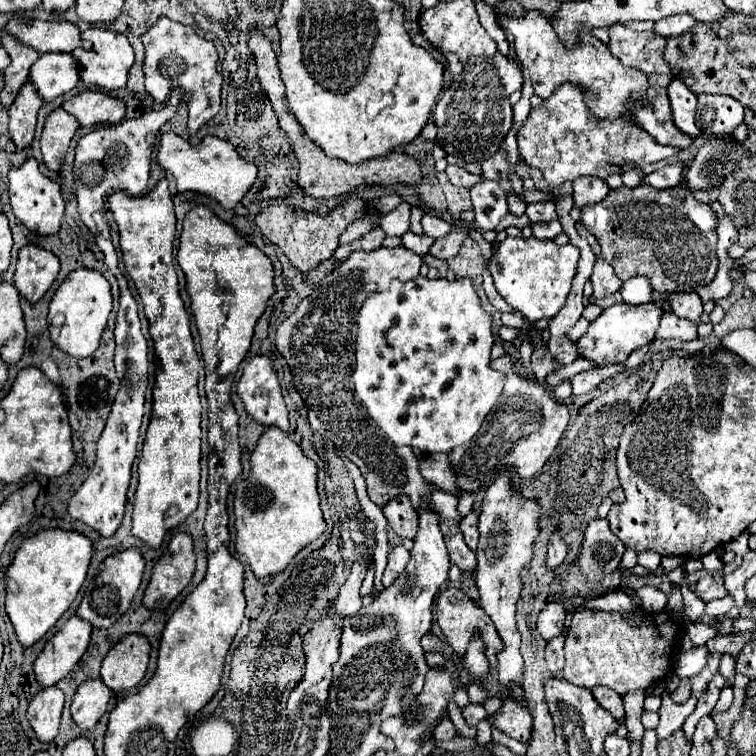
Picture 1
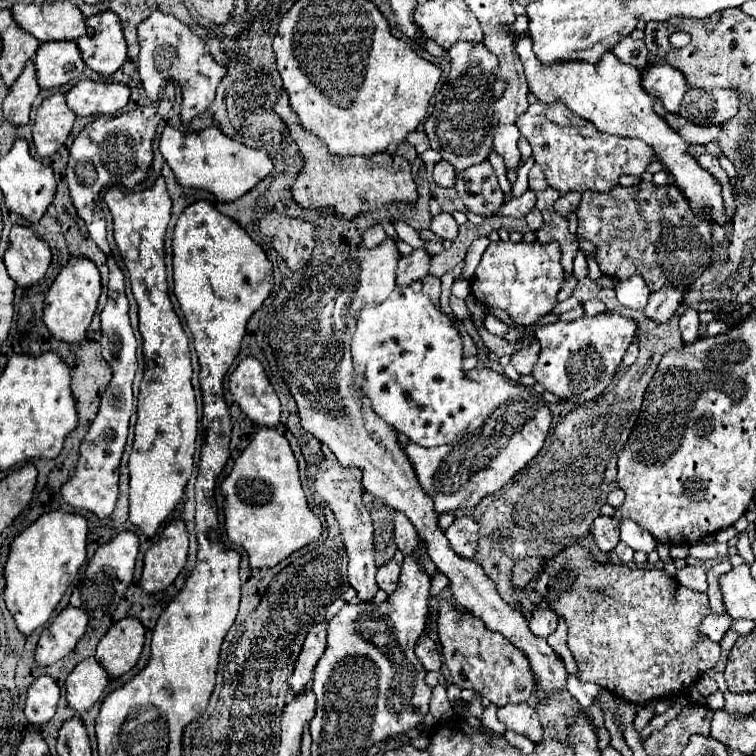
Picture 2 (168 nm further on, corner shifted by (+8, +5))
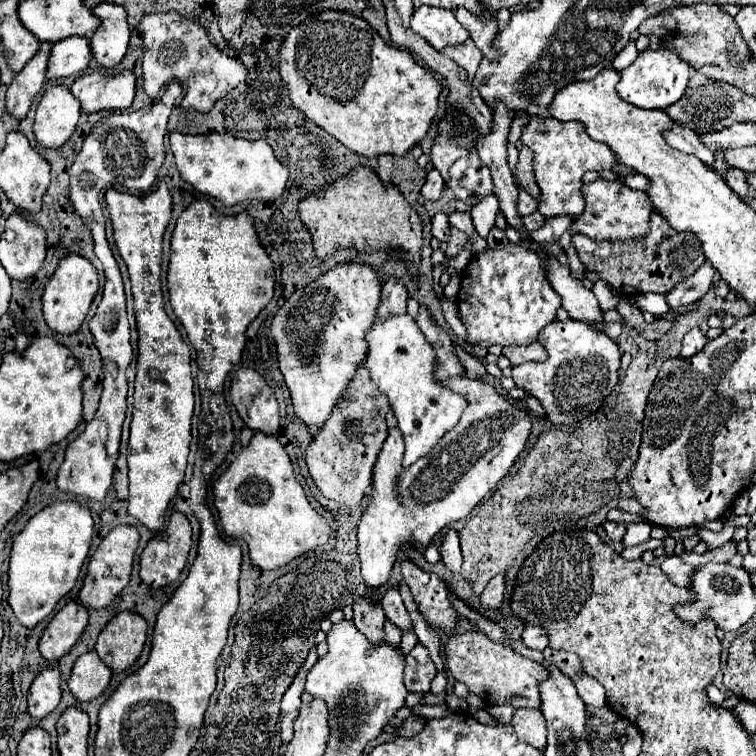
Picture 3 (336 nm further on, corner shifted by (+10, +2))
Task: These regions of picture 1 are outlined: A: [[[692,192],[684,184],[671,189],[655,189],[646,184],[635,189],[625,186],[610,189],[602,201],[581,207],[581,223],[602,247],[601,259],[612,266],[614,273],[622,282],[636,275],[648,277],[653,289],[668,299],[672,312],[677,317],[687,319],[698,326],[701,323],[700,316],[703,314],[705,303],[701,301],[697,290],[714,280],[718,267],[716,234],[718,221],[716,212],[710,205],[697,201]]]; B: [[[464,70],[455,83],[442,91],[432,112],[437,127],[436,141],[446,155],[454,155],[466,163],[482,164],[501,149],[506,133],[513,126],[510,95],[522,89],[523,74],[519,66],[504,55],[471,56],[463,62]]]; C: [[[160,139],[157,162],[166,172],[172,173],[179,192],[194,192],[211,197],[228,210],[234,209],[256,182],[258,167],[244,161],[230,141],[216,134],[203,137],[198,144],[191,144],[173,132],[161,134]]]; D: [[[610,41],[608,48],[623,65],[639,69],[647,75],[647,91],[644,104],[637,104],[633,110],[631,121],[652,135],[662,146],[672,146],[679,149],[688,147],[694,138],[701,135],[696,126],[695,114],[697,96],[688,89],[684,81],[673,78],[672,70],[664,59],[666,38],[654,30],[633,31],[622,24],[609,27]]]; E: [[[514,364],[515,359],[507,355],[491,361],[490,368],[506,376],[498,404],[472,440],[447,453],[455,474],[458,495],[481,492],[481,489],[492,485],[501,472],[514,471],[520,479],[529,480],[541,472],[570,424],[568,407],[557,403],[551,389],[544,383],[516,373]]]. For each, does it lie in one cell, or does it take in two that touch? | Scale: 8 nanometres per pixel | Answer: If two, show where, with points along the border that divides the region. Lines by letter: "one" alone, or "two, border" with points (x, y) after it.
A: two, border (696, 292), (669, 292), (664, 294)
B: one
C: one
D: two, border (673, 78), (666, 88), (672, 119), (682, 131), (693, 138)
E: one

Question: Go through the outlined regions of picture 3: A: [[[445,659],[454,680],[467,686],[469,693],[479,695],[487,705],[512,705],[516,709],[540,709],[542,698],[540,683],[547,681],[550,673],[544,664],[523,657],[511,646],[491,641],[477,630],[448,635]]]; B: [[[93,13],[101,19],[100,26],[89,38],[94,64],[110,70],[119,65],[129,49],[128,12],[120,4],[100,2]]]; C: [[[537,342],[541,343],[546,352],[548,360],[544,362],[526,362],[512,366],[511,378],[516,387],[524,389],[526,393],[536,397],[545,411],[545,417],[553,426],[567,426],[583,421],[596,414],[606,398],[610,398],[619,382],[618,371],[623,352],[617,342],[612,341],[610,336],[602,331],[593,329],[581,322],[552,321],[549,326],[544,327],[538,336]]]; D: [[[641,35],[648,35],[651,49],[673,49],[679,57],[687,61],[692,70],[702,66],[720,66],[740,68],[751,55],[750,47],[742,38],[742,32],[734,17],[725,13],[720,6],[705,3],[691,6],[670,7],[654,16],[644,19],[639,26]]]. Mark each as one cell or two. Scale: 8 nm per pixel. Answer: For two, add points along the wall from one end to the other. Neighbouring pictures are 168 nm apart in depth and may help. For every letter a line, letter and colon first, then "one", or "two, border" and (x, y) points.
A: one
B: one
C: one
D: one

